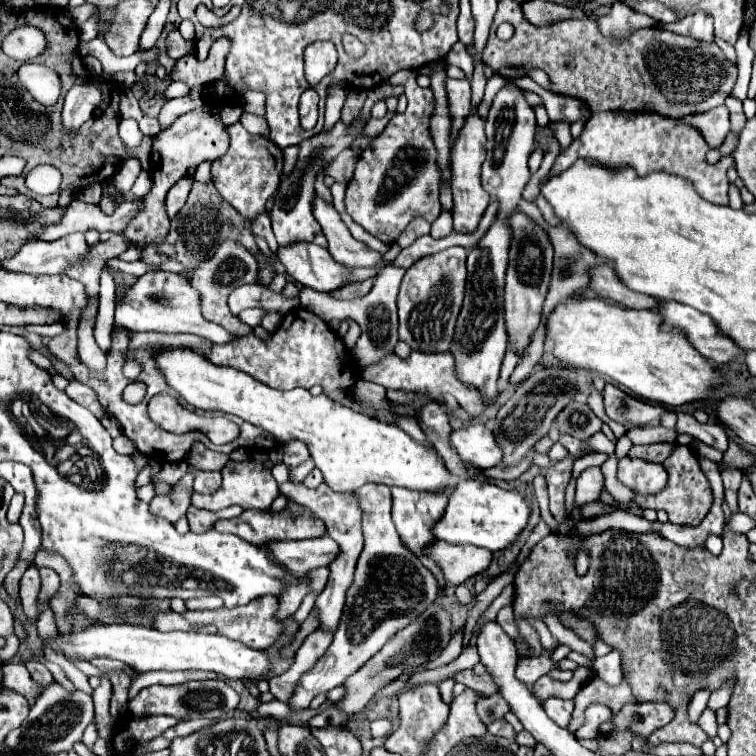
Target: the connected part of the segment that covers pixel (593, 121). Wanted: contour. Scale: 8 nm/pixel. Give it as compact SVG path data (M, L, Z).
M642 108L634 112L608 110L608 112L592 114L588 118L582 134L576 140L572 140L572 144L566 150L560 152L550 174L562 172L564 168L572 166L576 158L586 158L586 160L592 160L610 168L620 168L628 164L638 172L638 176L664 170L664 172L672 172L672 174L692 180L692 184L696 186L696 192L708 202L728 204L726 170L734 164L734 160L732 156L726 156L718 160L716 164L710 164L706 160L708 150L710 150L710 144L704 140L700 130L692 128L680 118L662 116L654 112L652 108Z

